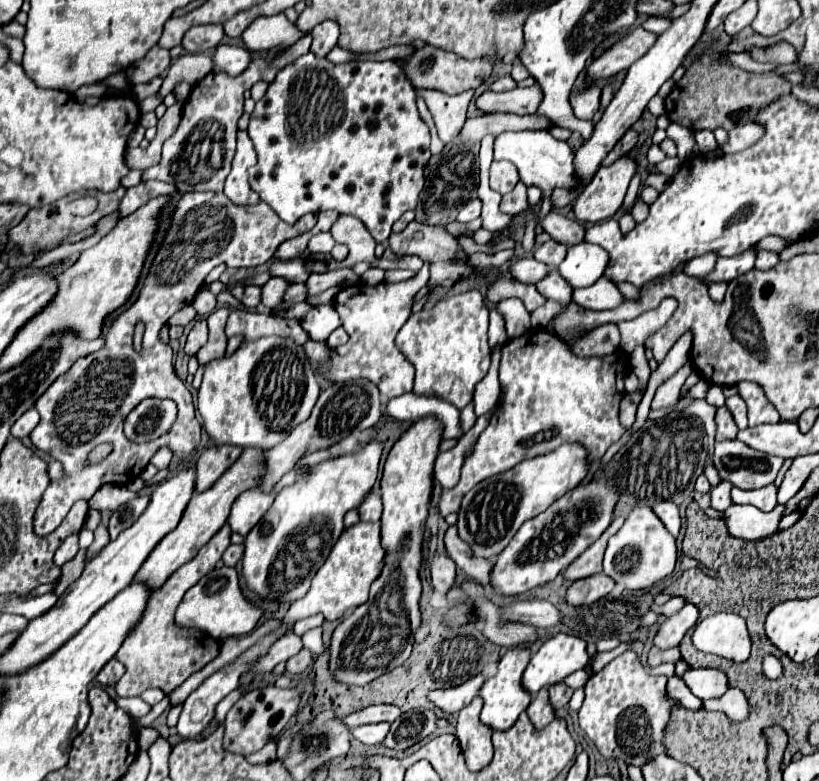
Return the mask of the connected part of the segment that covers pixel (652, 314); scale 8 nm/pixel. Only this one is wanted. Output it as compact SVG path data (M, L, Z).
M664 298L658 308L640 314L634 320L628 322L618 322L618 328L622 332L622 348L626 352L632 352L636 346L644 346L646 338L654 334L654 330L660 330L674 314L674 308L678 302L674 298Z

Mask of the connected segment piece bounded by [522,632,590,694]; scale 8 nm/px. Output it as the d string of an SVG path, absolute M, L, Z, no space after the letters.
M558 632L556 636L548 638L532 656L522 684L528 692L536 694L542 686L562 682L568 674L586 668L588 660L590 656L582 638Z

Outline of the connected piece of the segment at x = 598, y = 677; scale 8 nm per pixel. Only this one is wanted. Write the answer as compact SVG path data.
M626 650L590 676L584 686L586 698L578 712L578 724L604 758L646 764L650 758L666 756L666 746L662 746L666 722L670 722L672 710L680 706L678 700L666 696L666 682L666 676L648 674L634 650Z

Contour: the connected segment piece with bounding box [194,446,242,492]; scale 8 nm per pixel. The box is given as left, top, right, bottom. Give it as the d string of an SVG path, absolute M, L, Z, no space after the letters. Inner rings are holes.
M212 446L202 452L196 464L196 492L204 492L216 484L216 480L234 464L242 454L238 446Z

